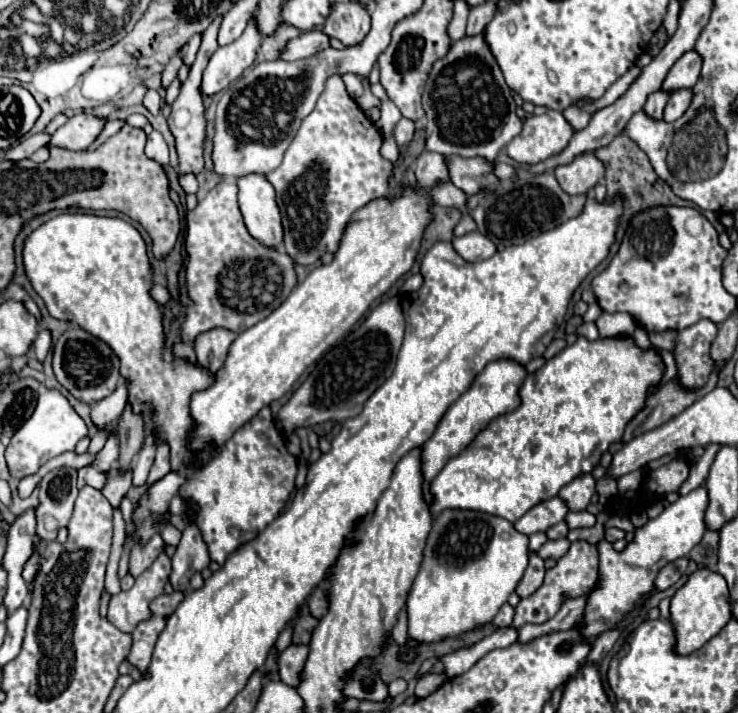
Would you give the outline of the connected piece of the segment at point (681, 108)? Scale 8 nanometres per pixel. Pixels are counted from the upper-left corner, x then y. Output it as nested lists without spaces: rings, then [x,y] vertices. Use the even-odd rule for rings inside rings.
[[[678,89],[670,95],[668,99],[668,105],[664,109],[664,121],[676,121],[678,117],[682,117],[686,113],[686,109],[690,107],[692,103],[692,89]]]

